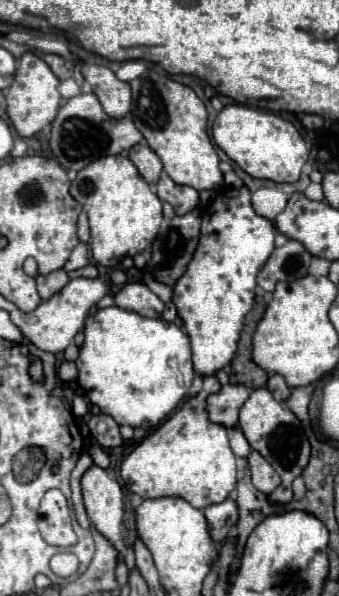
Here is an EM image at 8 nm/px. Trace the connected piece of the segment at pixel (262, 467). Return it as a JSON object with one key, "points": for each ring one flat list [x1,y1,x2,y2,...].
{"points":[[251,451,249,455,249,469,251,469,253,485,265,495,269,495,281,483,281,477,277,475,277,471,257,451]]}

